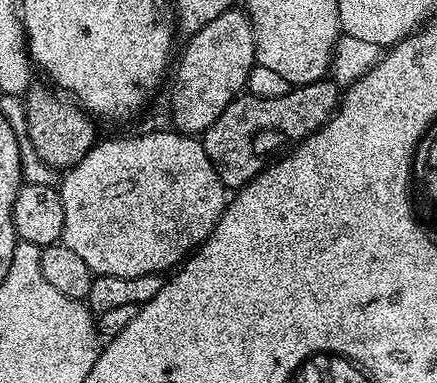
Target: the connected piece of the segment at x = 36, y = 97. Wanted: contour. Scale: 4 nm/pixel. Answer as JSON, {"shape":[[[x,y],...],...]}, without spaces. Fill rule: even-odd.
{"shape":[[[33,86],[26,93],[25,112],[28,123],[26,138],[45,163],[55,170],[67,170],[76,165],[97,143],[93,117],[75,100],[61,94],[55,87]]]}

